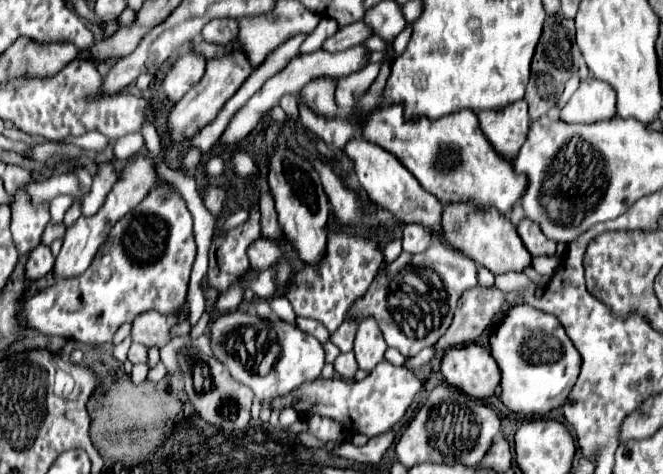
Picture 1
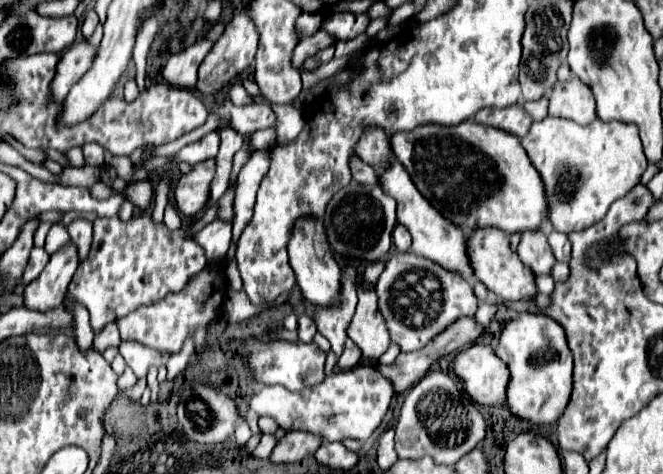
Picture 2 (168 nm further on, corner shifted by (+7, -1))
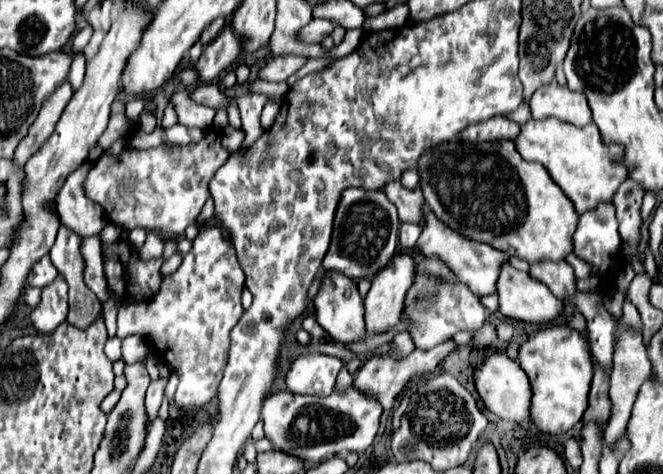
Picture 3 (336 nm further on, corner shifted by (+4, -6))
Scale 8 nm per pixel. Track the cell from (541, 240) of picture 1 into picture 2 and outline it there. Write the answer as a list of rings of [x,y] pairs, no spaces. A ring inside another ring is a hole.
[[[540,229],[534,231],[524,231],[520,237],[520,245],[518,245],[518,255],[520,259],[536,273],[550,273],[552,265],[556,263],[546,233]]]

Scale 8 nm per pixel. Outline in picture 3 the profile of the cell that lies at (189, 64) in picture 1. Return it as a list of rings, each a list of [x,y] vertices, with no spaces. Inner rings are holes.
[[[225,26],[223,32],[203,48],[201,58],[189,66],[197,68],[199,80],[211,82],[239,58],[241,48],[243,48],[243,38],[239,34],[235,36],[235,30],[231,26]]]

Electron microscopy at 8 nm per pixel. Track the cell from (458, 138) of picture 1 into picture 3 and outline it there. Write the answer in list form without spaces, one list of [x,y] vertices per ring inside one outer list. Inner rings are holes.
[[[451,140],[439,148],[427,150],[419,158],[419,176],[421,192],[431,212],[465,238],[491,244],[493,248],[499,248],[509,256],[523,258],[529,264],[565,260],[567,254],[573,252],[573,232],[579,222],[573,202],[557,188],[541,164],[523,160],[519,152],[515,152],[511,140],[497,140],[497,150],[491,142],[461,144],[459,140]]]

